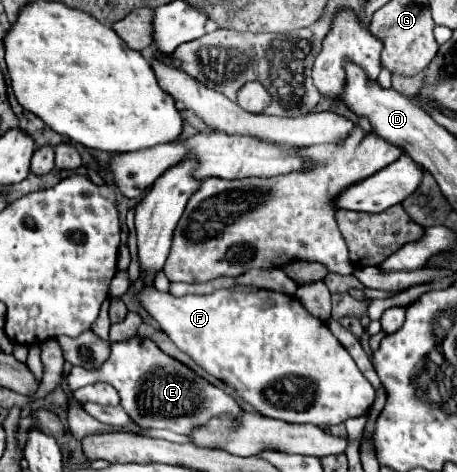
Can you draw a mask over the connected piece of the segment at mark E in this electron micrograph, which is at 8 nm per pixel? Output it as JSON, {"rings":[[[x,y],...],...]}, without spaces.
{"rings":[[[133,337],[123,343],[111,345],[111,357],[103,363],[99,371],[87,371],[83,367],[73,367],[67,375],[69,391],[85,387],[89,383],[105,381],[111,383],[121,399],[125,411],[139,423],[141,427],[155,427],[155,429],[171,429],[181,435],[189,435],[197,425],[207,423],[207,419],[221,415],[221,413],[239,413],[239,403],[229,397],[223,389],[209,385],[205,379],[197,377],[179,361],[171,359],[149,339]]]}

